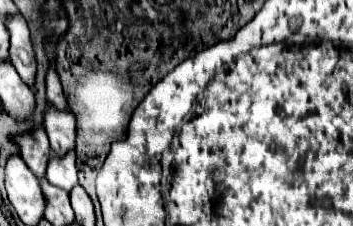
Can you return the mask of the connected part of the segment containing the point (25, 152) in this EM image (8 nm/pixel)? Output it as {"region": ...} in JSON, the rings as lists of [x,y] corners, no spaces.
{"region":[[[37,127],[33,133],[29,133],[25,137],[17,137],[17,143],[21,145],[21,157],[27,163],[27,167],[39,179],[45,177],[47,161],[51,157],[51,147],[49,147],[49,139],[47,139],[47,133],[43,131],[43,127]]]}

